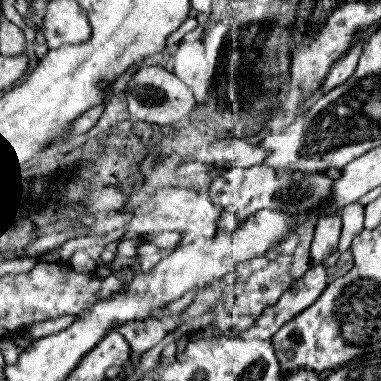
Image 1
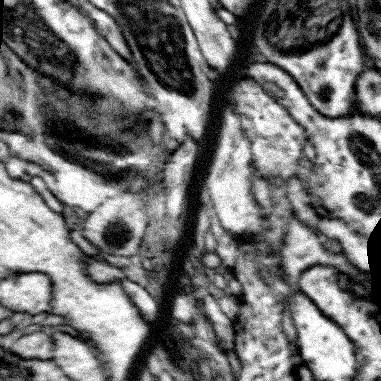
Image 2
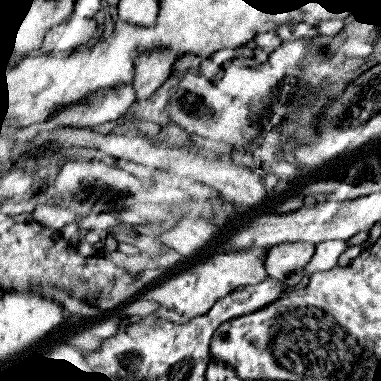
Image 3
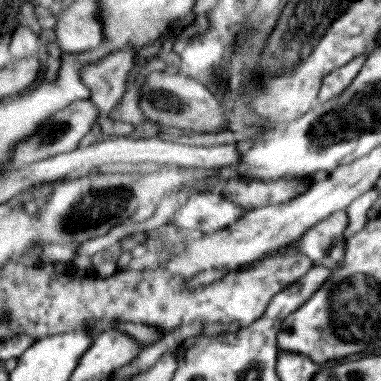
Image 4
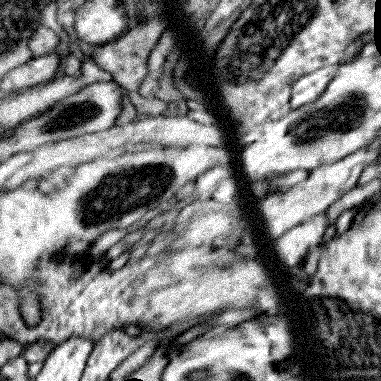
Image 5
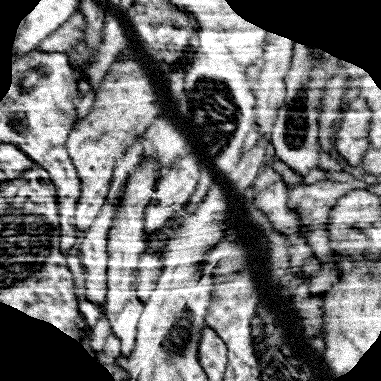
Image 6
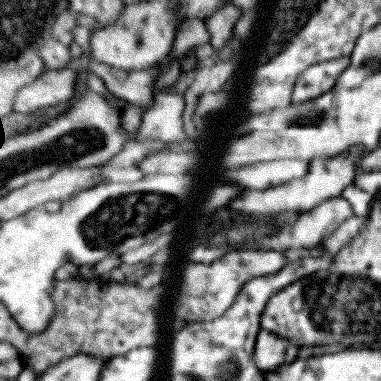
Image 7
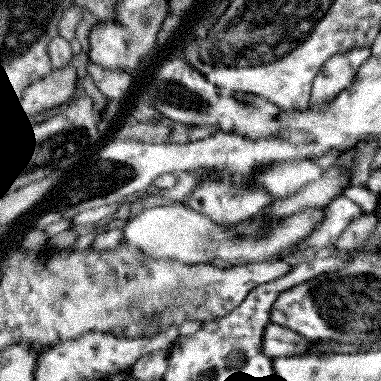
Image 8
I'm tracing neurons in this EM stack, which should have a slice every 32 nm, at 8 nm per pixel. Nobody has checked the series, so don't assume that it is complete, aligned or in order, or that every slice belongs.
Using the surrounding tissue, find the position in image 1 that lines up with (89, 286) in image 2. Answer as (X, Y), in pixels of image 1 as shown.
(87, 77)

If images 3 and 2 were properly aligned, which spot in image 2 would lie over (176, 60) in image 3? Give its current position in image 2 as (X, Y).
(78, 248)

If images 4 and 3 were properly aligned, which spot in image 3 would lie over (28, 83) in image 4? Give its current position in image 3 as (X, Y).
(83, 45)

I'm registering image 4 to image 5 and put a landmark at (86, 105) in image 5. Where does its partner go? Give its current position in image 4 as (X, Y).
(63, 122)

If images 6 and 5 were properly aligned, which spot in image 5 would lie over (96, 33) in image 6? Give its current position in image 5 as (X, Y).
(126, 366)

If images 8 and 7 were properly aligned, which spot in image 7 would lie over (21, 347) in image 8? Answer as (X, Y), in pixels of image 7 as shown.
(77, 364)

